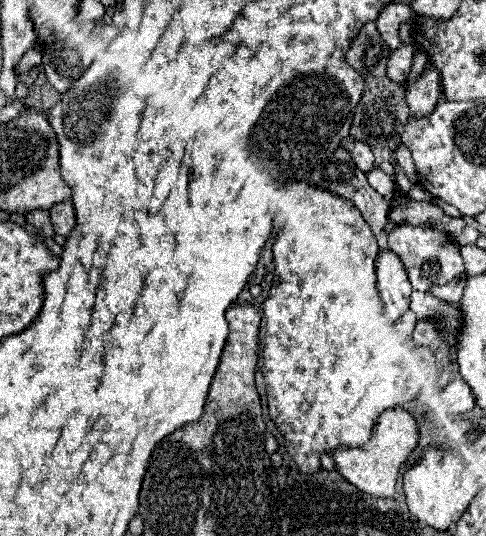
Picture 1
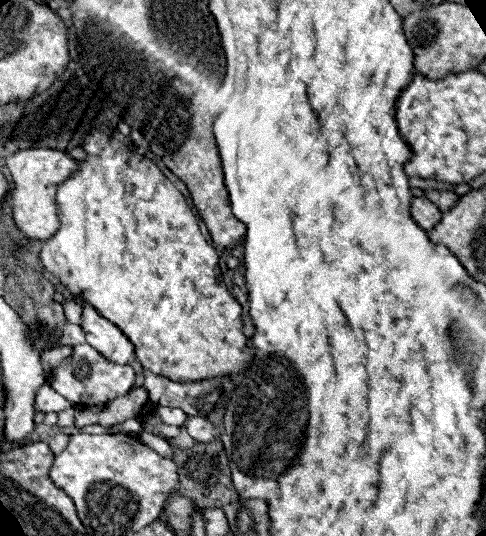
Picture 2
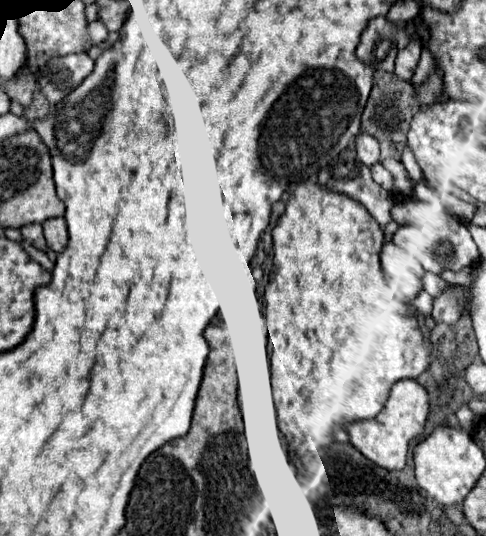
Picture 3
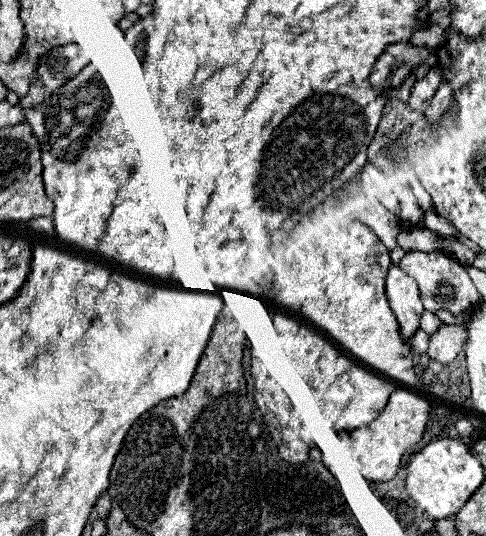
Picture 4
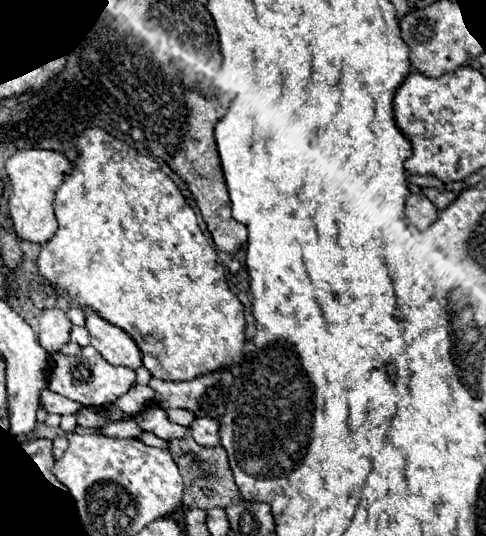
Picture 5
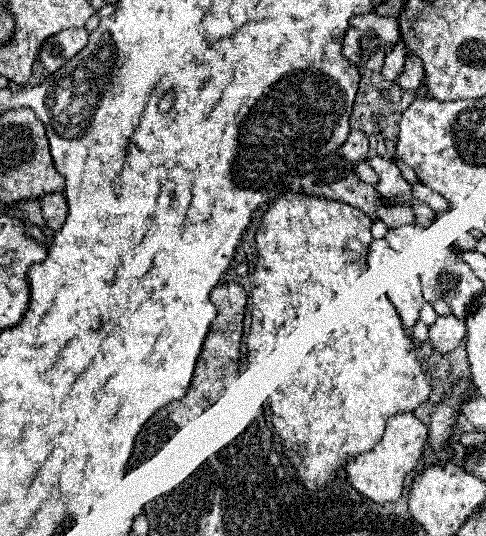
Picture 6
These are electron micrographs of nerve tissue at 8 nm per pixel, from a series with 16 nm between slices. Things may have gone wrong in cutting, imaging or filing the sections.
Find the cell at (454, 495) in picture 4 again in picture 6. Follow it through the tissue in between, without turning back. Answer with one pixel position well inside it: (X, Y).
(443, 497)

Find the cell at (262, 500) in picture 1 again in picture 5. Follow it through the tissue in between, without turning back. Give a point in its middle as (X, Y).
(167, 66)

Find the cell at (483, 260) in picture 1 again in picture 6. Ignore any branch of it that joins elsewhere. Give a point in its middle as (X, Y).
(481, 267)

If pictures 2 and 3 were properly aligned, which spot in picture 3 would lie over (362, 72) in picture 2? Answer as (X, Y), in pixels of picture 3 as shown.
(29, 388)

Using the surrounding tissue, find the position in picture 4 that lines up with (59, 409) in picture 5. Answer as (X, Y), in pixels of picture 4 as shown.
(484, 276)

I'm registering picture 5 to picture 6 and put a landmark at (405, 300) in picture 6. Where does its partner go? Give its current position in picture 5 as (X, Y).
(107, 335)

